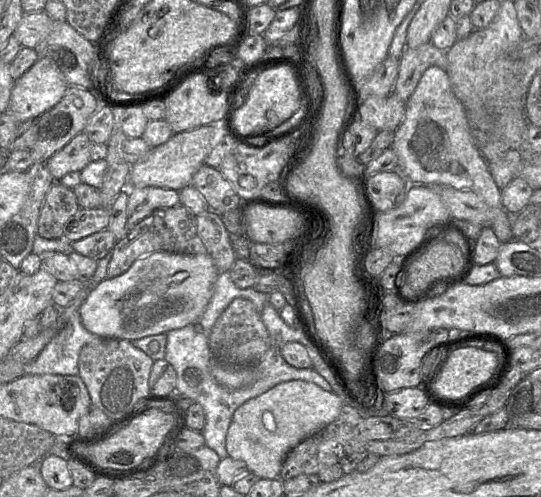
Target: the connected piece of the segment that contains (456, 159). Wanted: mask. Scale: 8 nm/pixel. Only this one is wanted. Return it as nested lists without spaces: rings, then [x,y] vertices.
[[[431,66],[422,74],[406,101],[404,120],[395,130],[391,147],[397,155],[399,171],[410,184],[449,185],[475,192],[490,207],[490,227],[500,242],[513,239],[513,215],[502,207],[501,189],[476,146],[464,107],[455,96],[445,70]]]

